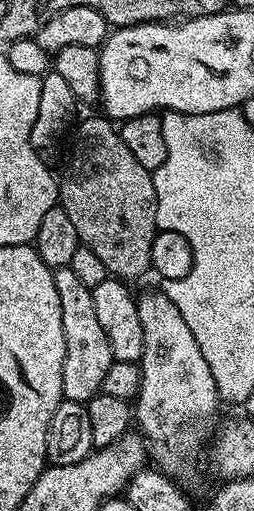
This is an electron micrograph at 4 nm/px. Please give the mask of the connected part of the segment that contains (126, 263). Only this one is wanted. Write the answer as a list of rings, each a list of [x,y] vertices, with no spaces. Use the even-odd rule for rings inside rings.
[[[98,117],[74,127],[75,147],[63,178],[61,174],[58,205],[73,220],[80,243],[101,259],[108,275],[132,280],[151,270],[151,249],[157,233],[155,180],[152,171],[141,168],[133,152],[125,148],[118,129],[106,117]]]

